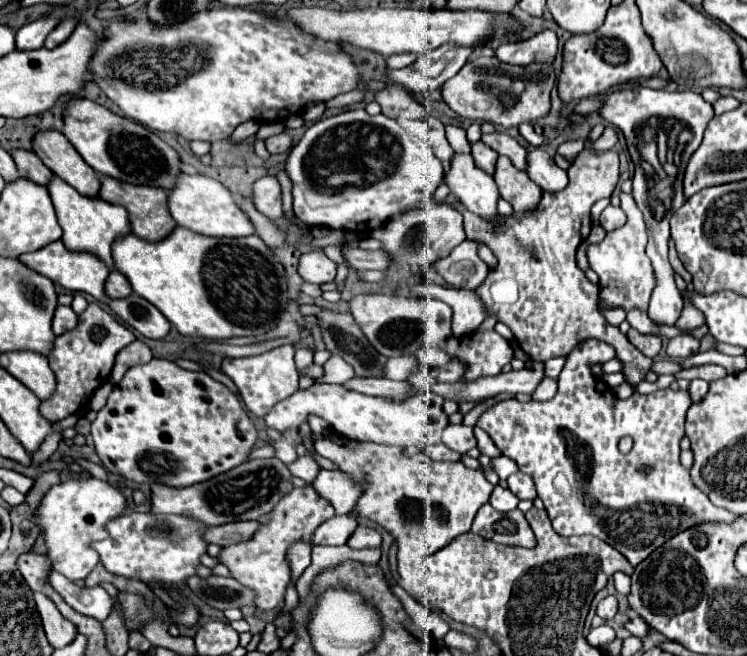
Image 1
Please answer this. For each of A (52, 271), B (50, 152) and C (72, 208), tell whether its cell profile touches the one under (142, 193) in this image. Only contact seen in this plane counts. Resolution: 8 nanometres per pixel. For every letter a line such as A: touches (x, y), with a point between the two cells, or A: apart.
A: apart
B: touches (99, 186)
C: touches (119, 206)

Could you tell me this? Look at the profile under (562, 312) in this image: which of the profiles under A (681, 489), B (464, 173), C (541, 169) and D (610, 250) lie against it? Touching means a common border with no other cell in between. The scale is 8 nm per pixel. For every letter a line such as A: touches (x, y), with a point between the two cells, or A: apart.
A: touches (596, 339)
B: touches (472, 211)
C: touches (559, 189)
D: touches (597, 298)

